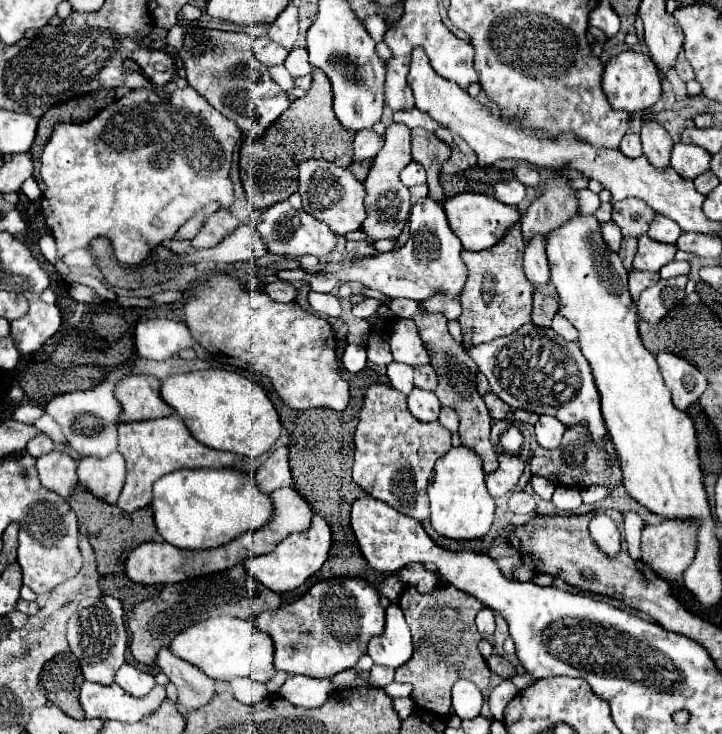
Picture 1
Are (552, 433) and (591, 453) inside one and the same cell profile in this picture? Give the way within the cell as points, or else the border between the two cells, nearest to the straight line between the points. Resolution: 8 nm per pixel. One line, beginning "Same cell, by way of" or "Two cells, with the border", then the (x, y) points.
Two cells, with the border (540, 447), (548, 450), (558, 448), (567, 427)

